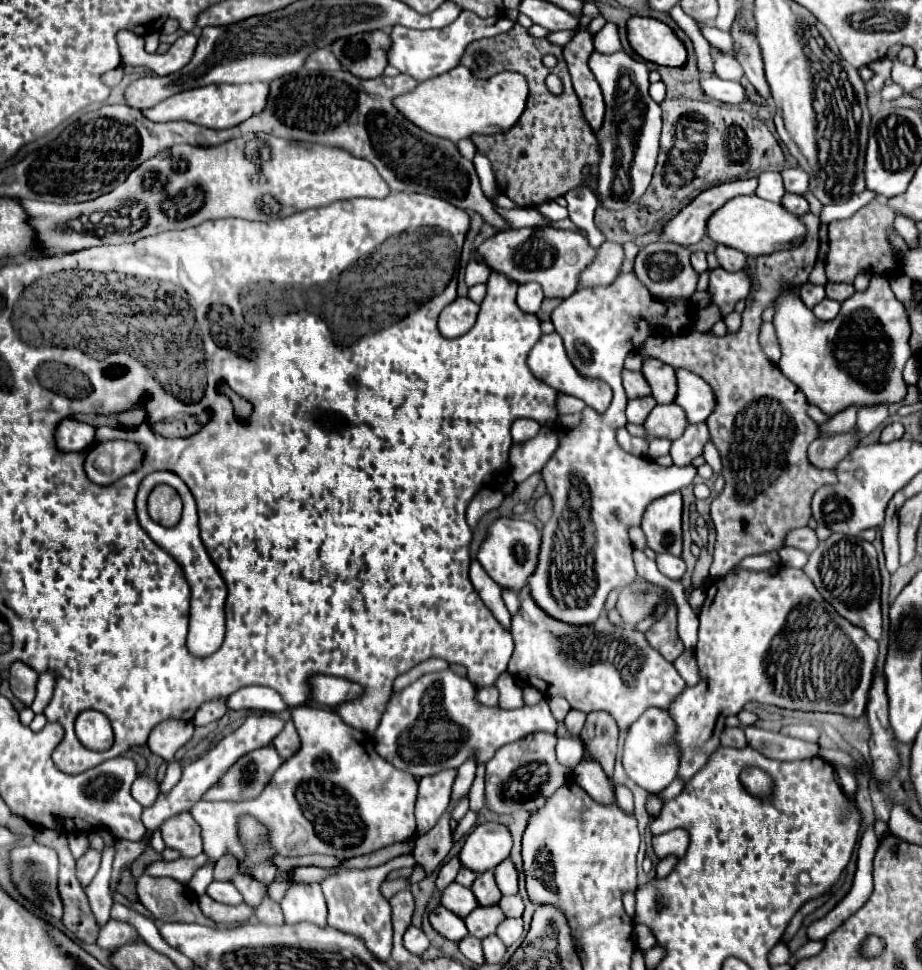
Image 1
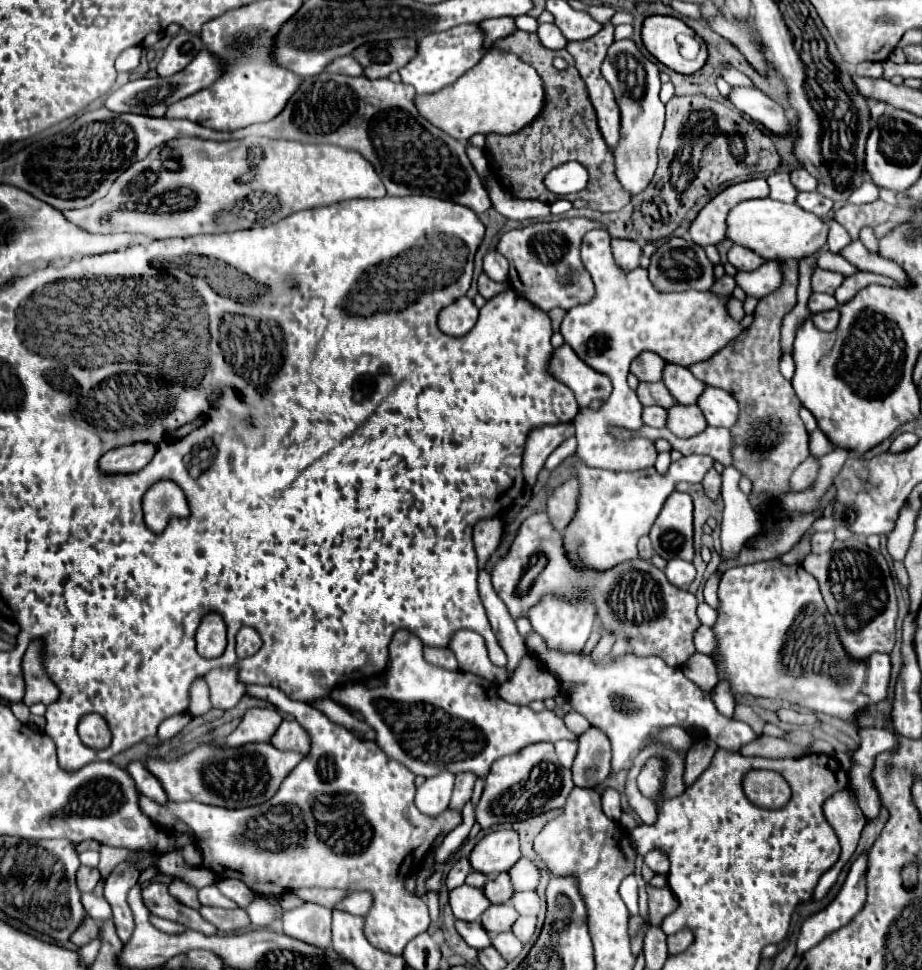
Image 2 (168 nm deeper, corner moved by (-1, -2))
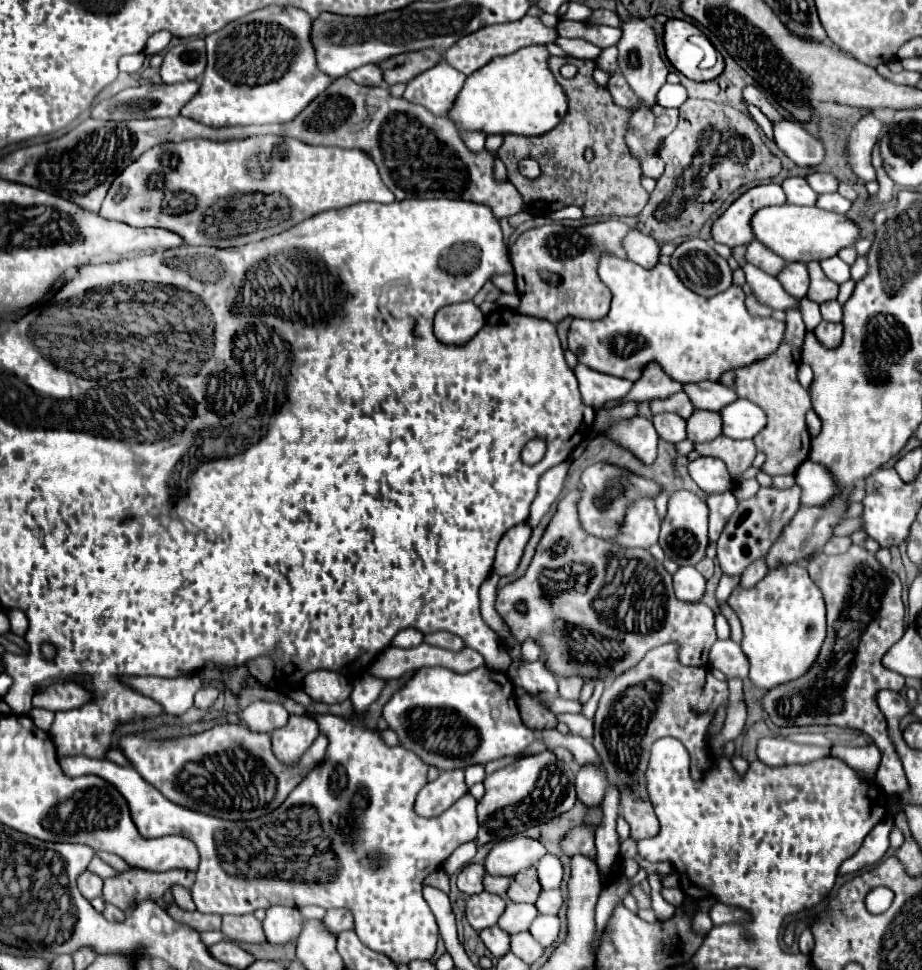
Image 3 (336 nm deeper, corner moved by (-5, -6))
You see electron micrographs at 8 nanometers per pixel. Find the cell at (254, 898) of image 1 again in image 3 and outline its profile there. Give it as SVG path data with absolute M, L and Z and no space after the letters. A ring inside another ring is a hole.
M272 906L266 910L266 918L262 922L264 934L272 944L286 944L298 938L302 930L302 916L298 908Z

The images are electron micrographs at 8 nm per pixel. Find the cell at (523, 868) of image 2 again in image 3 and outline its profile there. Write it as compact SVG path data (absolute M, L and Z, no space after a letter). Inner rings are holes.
M542 856L538 866L536 868L536 874L538 874L538 882L542 886L542 890L552 890L552 888L558 888L560 882L562 882L562 864L556 856Z

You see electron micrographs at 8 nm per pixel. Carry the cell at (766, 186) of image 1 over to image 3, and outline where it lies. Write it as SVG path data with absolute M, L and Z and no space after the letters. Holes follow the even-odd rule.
M786 178L782 182L786 200L790 204L798 204L798 206L814 206L818 194L806 184L804 178Z

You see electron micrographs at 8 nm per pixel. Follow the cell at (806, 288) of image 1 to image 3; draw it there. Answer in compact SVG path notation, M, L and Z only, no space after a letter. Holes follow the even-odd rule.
M838 300L822 302L820 312L822 312L822 318L828 322L840 322L842 320L842 306L838 304Z

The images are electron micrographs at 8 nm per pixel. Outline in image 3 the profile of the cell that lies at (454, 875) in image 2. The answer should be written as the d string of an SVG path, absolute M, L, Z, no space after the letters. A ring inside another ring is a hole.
M468 864L460 870L458 874L458 890L472 896L472 894L478 894L482 892L482 876L486 874L484 866L482 864Z

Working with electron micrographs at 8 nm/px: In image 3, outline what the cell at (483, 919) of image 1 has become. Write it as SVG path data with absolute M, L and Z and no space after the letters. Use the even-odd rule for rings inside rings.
M508 902L502 918L498 920L498 926L506 930L508 934L518 934L518 932L528 930L536 916L538 916L538 910L534 908L534 904Z

